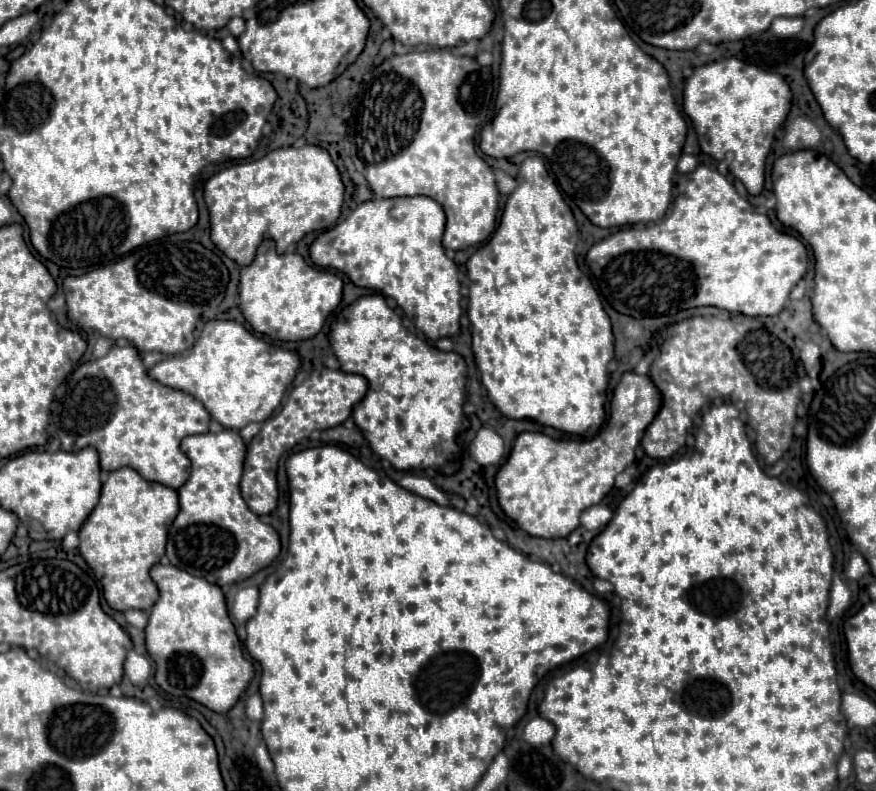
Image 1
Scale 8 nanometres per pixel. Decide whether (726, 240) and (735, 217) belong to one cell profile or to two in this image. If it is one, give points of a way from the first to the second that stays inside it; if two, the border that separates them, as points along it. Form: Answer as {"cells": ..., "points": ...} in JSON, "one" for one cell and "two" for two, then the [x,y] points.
{"cells":"one","points":[[724,242],[720,238]]}

